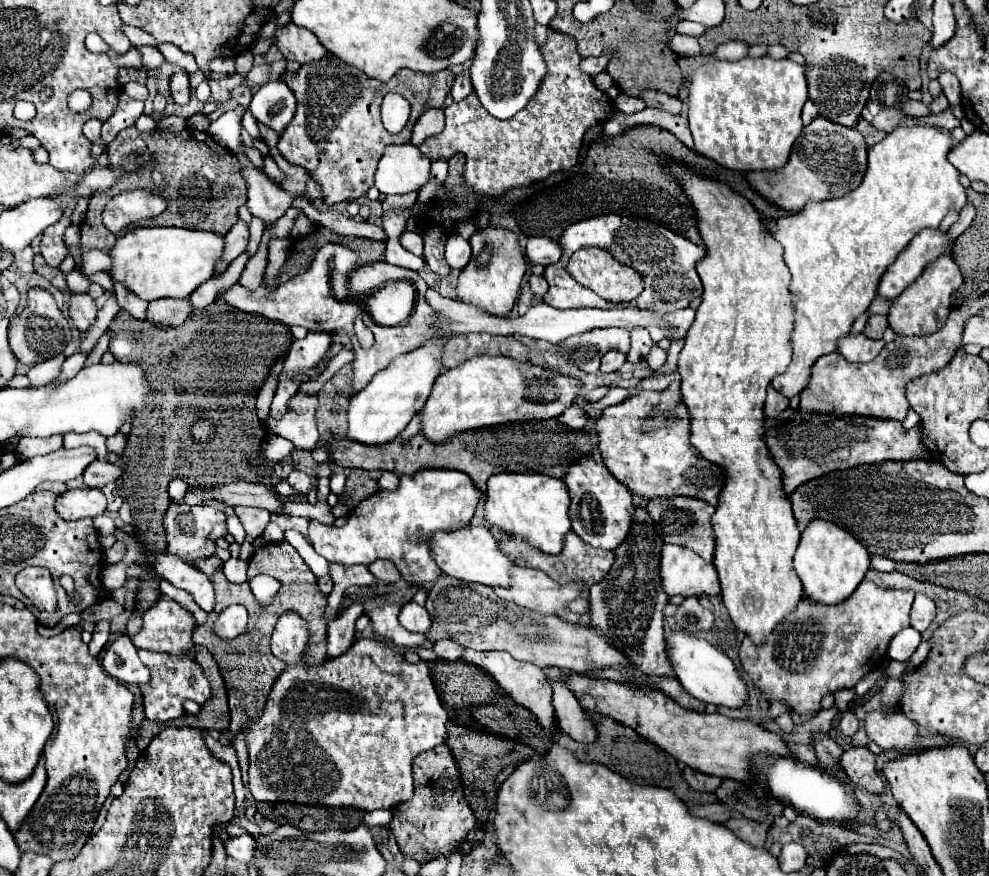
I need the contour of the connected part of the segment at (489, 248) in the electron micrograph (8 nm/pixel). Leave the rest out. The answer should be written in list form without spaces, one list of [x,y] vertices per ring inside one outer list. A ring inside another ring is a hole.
[[[490,225],[482,231],[476,231],[470,237],[470,245],[472,245],[472,259],[458,277],[456,301],[474,305],[488,315],[504,319],[508,317],[508,313],[516,303],[524,273],[526,273],[526,261],[518,249],[518,239],[512,231]]]

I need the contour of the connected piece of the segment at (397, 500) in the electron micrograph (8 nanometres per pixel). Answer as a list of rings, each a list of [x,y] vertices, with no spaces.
[[[428,469],[414,475],[402,475],[396,491],[376,491],[360,501],[348,515],[344,527],[330,527],[316,519],[310,521],[308,539],[316,553],[330,563],[370,565],[376,559],[392,561],[402,573],[442,573],[432,559],[426,543],[436,531],[458,531],[466,527],[476,511],[482,493],[474,489],[468,475],[448,469]]]

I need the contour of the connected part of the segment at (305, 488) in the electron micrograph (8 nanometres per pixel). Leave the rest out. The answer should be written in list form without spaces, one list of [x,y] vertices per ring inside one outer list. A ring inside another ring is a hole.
[[[294,469],[294,471],[286,477],[286,481],[290,483],[290,487],[296,489],[298,495],[308,495],[310,489],[312,489],[312,477],[308,477],[306,473],[302,473],[302,471],[298,471],[298,469]]]

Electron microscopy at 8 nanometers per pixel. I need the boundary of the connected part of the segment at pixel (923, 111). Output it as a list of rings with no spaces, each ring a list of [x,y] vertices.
[[[908,101],[904,105],[904,113],[910,115],[910,117],[926,117],[926,115],[932,115],[930,113],[930,107],[924,105],[922,101]]]

